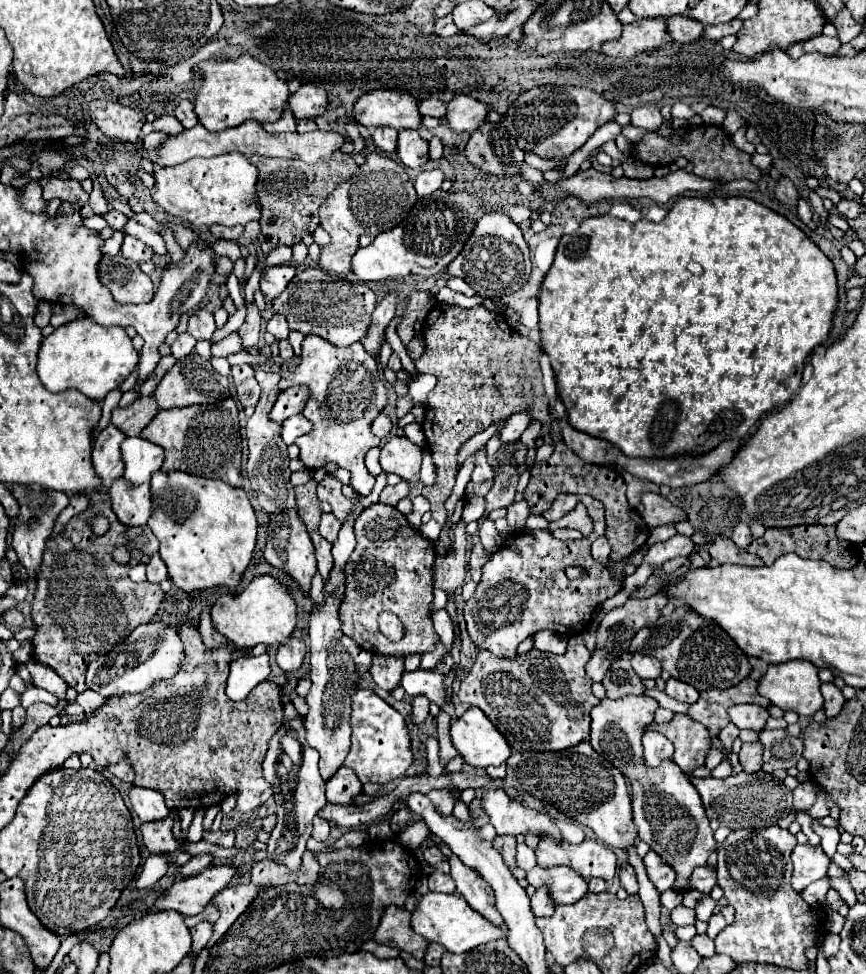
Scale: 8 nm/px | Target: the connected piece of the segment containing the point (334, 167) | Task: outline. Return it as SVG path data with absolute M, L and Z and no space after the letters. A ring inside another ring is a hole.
M337 151L331 163L307 165L303 161L263 159L259 155L251 155L251 163L255 163L259 169L257 197L261 205L261 233L257 241L263 255L269 255L279 245L293 247L303 239L303 235L313 233L319 227L319 205L358 168L355 161L343 151Z

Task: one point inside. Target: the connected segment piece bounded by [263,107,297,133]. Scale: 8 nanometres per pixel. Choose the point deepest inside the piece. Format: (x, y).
(287, 124)

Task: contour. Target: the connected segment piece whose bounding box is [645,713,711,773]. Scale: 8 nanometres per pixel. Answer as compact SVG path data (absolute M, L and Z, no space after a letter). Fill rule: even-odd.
M675 713L669 723L649 723L645 731L657 731L675 745L673 763L679 765L683 773L693 773L697 767L705 765L711 749L711 735L707 727L693 721L689 715Z

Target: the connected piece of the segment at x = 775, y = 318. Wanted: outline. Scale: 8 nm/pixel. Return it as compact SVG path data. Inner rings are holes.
M679 197L667 217L661 221L661 223L651 223L647 219L639 219L637 223L627 223L627 221L621 221L621 219L615 219L615 217L609 217L609 215L601 215L601 217L589 217L581 223L581 227L573 233L573 235L563 235L561 237L561 243L559 243L559 249L555 253L555 261L549 269L549 273L545 275L543 279L543 287L541 287L541 295L539 295L539 329L541 329L541 347L543 351L551 357L551 367L555 371L555 377L557 377L557 391L559 391L559 397L563 399L565 407L567 407L567 417L569 417L569 423L583 431L583 433L589 433L593 437L599 437L599 439L605 439L613 445L617 445L627 457L647 457L647 459L657 459L657 457L673 457L677 453L695 453L695 455L701 455L709 449L713 449L715 445L719 445L721 441L725 439L743 439L749 429L759 421L759 417L787 401L791 401L797 393L797 389L801 387L801 375L803 375L803 365L805 365L805 357L821 343L825 343L829 339L829 331L833 327L833 317L835 317L835 311L837 311L837 305L839 305L839 291L837 291L837 273L835 273L835 267L831 263L831 259L799 229L795 227L787 217L767 209L765 205L753 201L753 199L747 199L747 197L703 197L703 199L697 199L697 197Z

